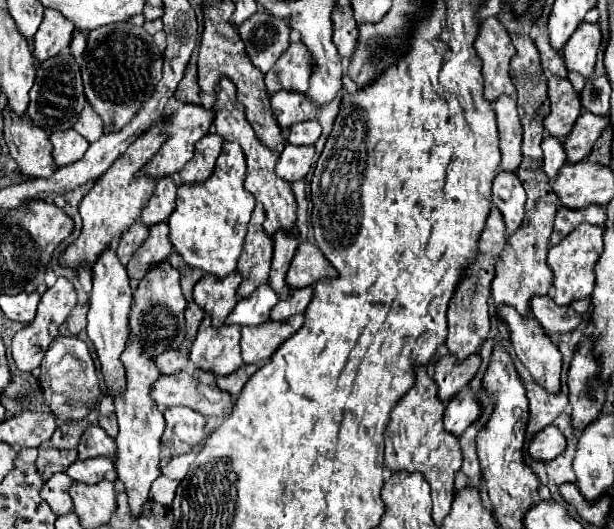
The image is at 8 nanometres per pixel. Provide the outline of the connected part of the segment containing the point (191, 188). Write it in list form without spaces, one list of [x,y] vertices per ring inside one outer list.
[[[225,141],[213,175],[203,183],[185,183],[177,189],[177,207],[171,213],[167,225],[171,229],[171,243],[187,265],[227,277],[235,271],[237,259],[243,249],[243,239],[255,199],[243,187],[245,181],[245,157],[241,145]]]

